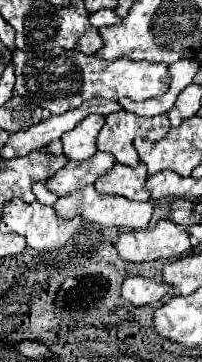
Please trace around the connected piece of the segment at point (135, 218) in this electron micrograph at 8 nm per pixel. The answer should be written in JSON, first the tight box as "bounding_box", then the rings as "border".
{"bounding_box":[54,185,154,229],"border":[[[92,185],[78,189],[76,193],[60,197],[54,207],[56,207],[56,213],[64,219],[72,219],[76,215],[82,215],[86,221],[94,221],[94,223],[100,223],[106,227],[126,227],[126,229],[146,229],[152,215],[154,215],[154,203],[150,203],[150,201],[136,203],[136,201],[130,201],[126,197],[120,197],[120,195],[102,195]]]}

